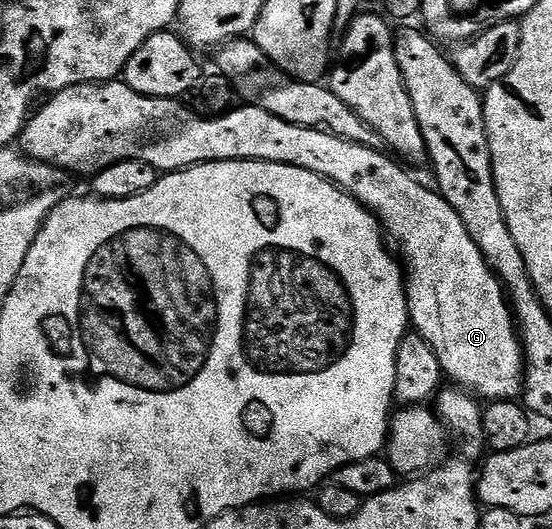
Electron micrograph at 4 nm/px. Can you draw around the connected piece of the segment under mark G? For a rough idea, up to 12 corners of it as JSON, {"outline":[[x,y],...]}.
{"outline":[[64,89],[20,152],[86,175],[303,167],[401,248],[409,320],[485,403],[522,396],[505,287],[436,188],[254,105]]}

